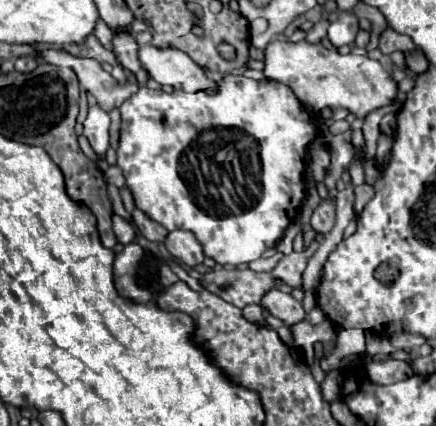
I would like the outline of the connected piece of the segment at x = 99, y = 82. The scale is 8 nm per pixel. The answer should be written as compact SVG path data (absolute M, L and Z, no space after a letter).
M45 50L39 58L43 58L49 64L55 64L55 66L73 68L81 86L97 98L97 104L105 112L111 112L113 108L119 108L123 104L123 100L127 100L139 88L137 84L117 82L109 72L105 72L101 68L101 64L97 60L75 58L67 52L61 52L61 50Z

